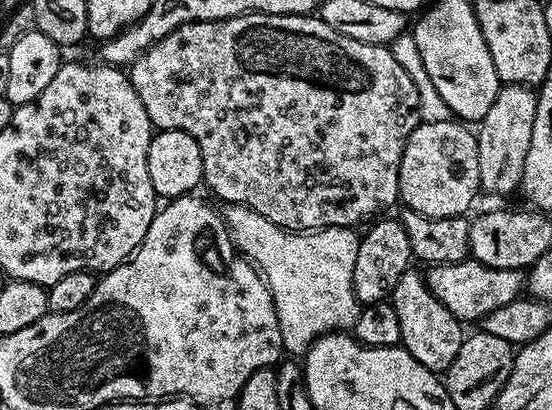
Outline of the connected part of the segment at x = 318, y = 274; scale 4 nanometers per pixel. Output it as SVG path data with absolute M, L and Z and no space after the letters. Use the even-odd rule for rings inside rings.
M231 204L223 207L222 217L228 225L233 247L260 271L263 280L268 283L268 291L272 293L272 303L278 316L282 344L287 353L302 356L324 334L351 331L352 325L358 320L362 305L354 296L354 260L358 260L360 243L355 229L331 226L325 230L293 232L270 224L266 216L258 216L258 212L250 208Z

